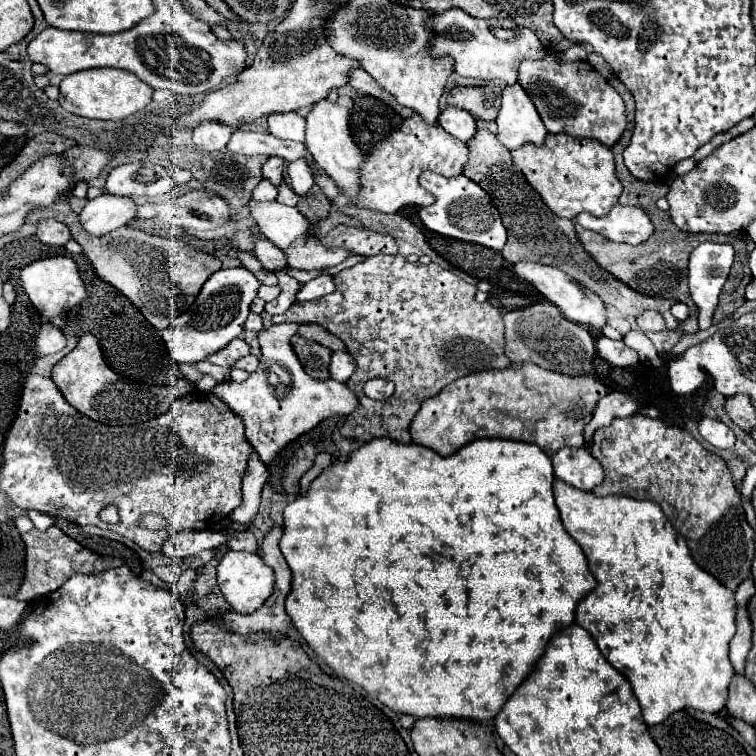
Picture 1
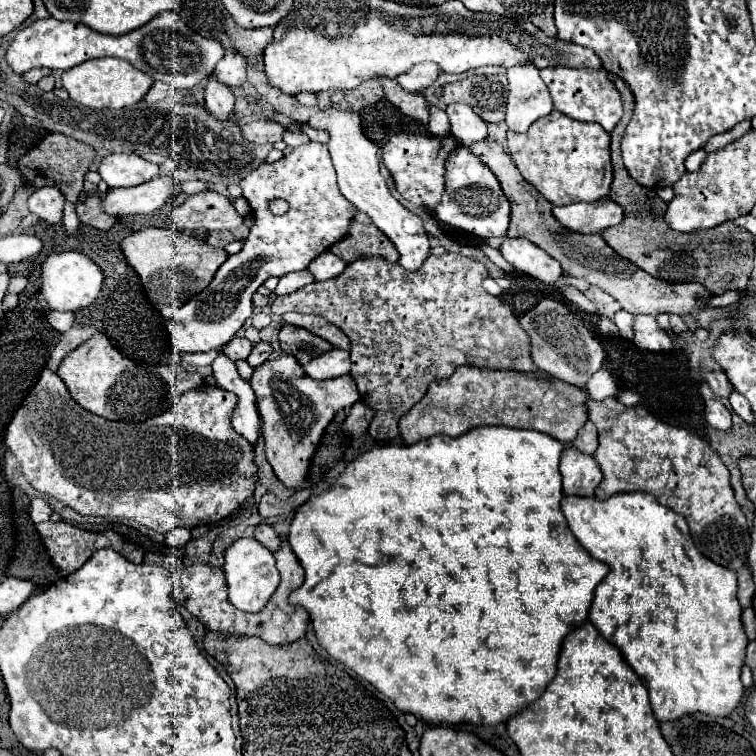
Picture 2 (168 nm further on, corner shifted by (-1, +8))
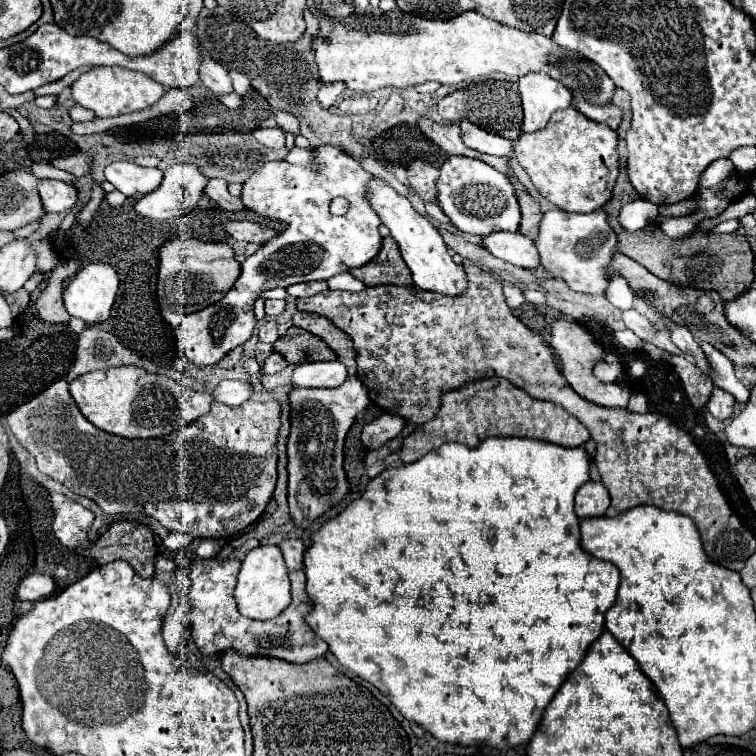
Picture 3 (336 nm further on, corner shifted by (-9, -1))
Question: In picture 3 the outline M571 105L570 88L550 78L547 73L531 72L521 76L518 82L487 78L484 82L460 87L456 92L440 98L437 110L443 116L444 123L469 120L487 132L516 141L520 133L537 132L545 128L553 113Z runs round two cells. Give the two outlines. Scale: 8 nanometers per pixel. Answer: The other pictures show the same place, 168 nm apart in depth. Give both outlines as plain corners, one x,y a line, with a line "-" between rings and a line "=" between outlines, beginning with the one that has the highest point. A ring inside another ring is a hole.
542,72
524,74
518,79
524,113
522,133
545,128
553,113
572,105
570,88
=
487,78
486,81
478,84
465,85
458,88
456,92
440,98
437,110
439,110
438,114
443,116
444,123
460,123
463,120
469,120
487,132
498,134
512,141
516,141
522,133
524,113
517,81

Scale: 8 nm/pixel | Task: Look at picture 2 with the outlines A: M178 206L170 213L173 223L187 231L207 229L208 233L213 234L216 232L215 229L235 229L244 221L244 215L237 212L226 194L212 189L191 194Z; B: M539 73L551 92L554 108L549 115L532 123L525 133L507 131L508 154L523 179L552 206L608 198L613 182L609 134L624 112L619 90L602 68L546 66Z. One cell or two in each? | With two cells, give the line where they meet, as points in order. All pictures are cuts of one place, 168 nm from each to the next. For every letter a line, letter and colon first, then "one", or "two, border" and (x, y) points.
A: one
B: two, border (554, 108), (576, 120), (597, 122), (610, 133)

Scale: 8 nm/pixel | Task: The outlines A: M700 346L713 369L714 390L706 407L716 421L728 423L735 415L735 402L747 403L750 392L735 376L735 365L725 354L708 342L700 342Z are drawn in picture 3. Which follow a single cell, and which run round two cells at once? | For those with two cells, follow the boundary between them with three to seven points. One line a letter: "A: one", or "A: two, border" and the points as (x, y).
A: two, border (714, 387), (724, 389), (736, 401)

